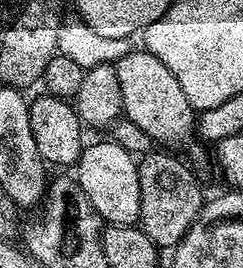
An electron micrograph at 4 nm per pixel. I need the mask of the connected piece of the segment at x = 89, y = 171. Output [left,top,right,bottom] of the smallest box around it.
[75,140,141,226]

